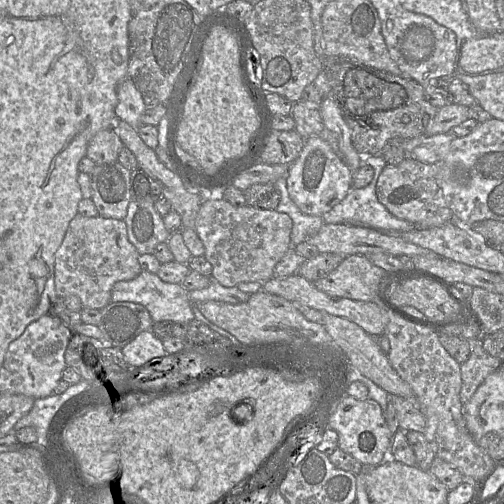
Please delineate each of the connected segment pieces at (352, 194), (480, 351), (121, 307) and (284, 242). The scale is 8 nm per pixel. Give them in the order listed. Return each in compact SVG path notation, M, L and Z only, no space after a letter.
M381 154L368 156L374 169L372 181L364 188L350 188L346 197L321 216L325 224L349 224L379 231L411 231L416 225L393 216L377 199L376 183L386 167Z
M482 339L469 341L471 341L469 358L460 364L462 384L459 397L463 405L472 397L485 378L503 363L483 349Z
M110 302L102 310L102 321L98 325L105 333L110 346L124 347L143 331L151 331L153 320L141 304L132 302Z
M225 200L204 201L198 211L195 229L205 247L204 256L212 265L212 276L224 287L234 287L243 282L264 283L273 277L276 264L292 247L293 222L289 215L276 210L235 207Z

